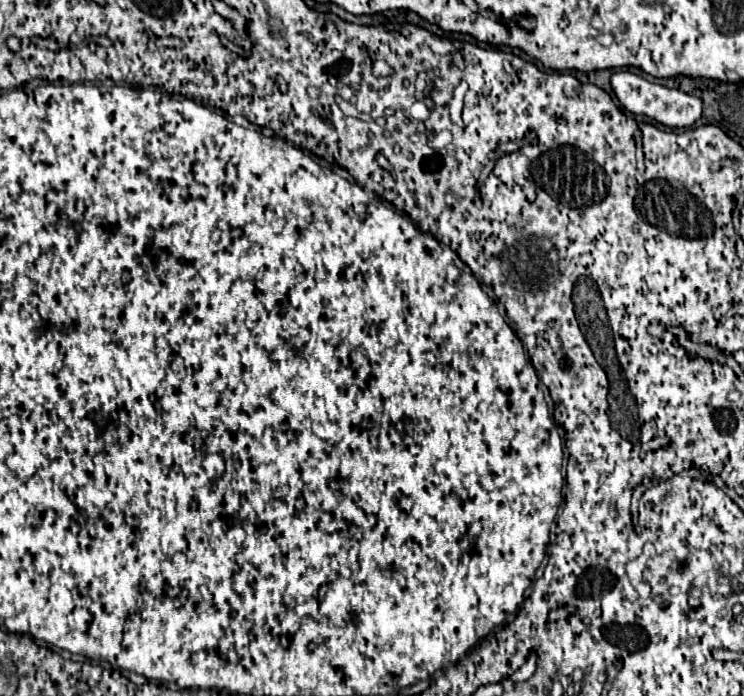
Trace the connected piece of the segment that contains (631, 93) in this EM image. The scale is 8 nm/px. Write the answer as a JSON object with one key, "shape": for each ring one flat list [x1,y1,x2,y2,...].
{"shape":[[616,71,610,77,612,89,616,93,616,97,620,99,620,103,634,115,646,115,666,127,690,127,694,125,700,117,702,117,702,99,688,95,680,89,668,89,664,85,658,83,650,83,646,79,642,79,640,75,634,75,630,71]]}

